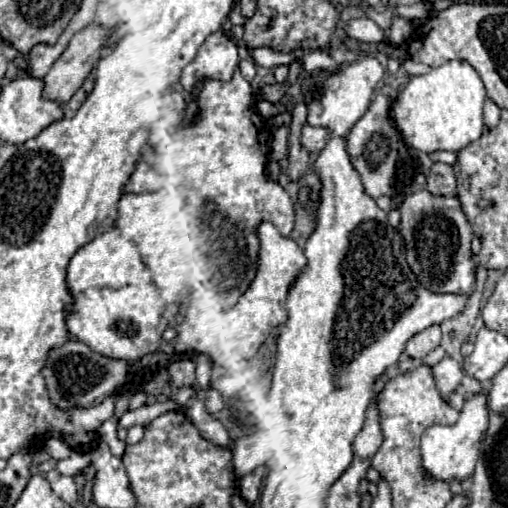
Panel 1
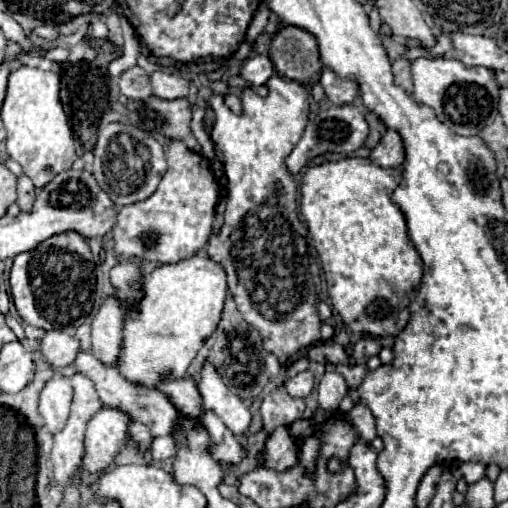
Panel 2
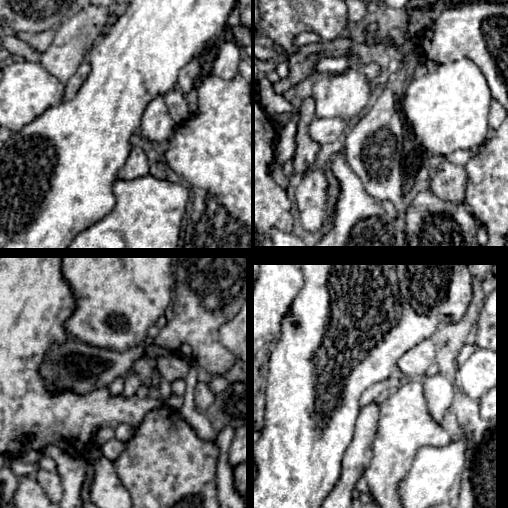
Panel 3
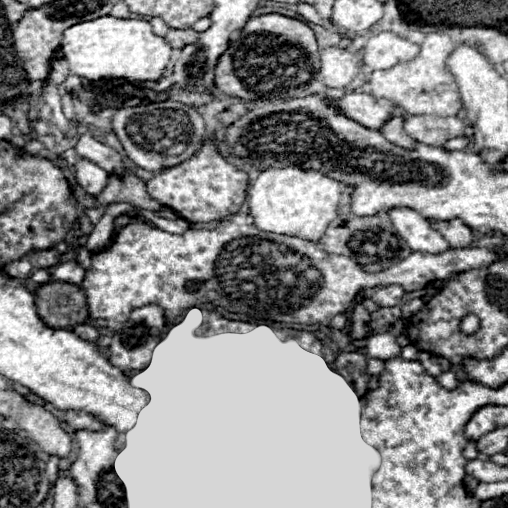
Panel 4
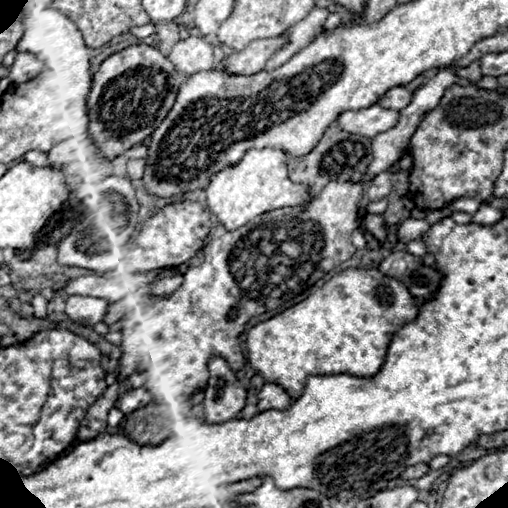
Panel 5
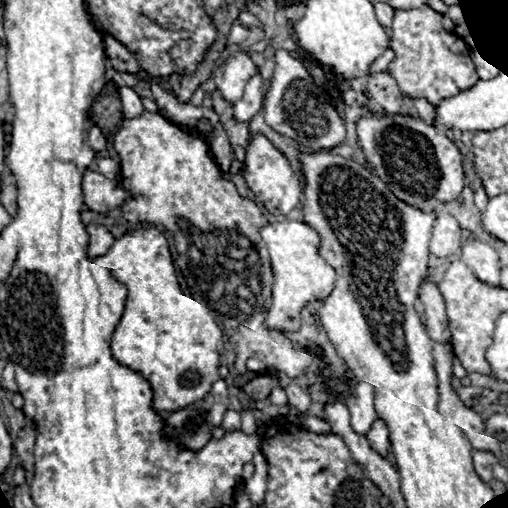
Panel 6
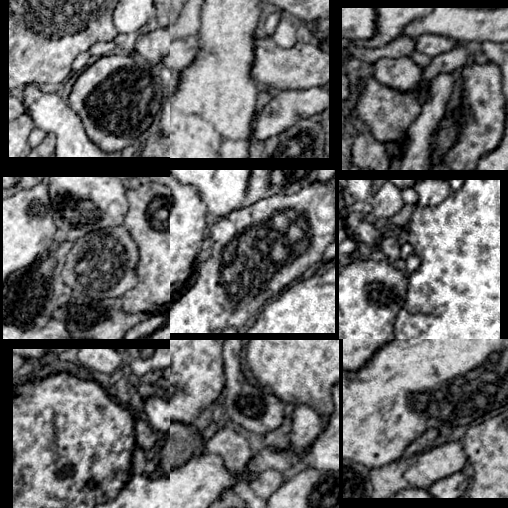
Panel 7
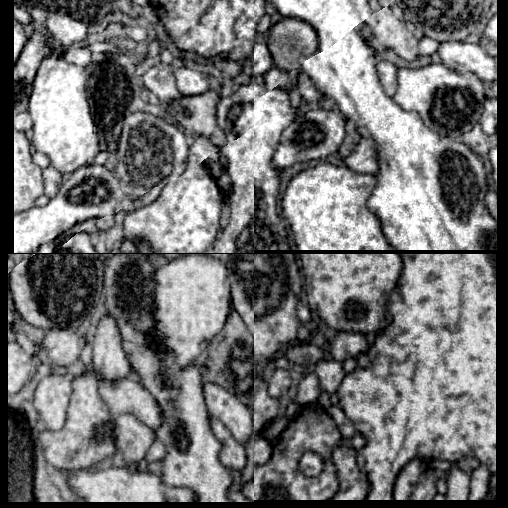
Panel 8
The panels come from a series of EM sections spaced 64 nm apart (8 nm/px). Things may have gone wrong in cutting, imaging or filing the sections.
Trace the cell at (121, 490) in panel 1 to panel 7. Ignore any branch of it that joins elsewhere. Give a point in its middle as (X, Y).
(483, 117)

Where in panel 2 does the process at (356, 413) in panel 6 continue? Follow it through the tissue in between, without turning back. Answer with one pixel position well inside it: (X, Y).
(217, 399)

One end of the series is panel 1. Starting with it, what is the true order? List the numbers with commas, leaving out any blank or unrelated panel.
1, 3, 6, 5, 4, 8, 2, 7

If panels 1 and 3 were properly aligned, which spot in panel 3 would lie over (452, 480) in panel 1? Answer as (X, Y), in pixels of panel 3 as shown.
(442, 496)

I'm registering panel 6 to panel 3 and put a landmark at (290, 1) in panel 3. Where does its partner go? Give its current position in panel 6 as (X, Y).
(145, 23)

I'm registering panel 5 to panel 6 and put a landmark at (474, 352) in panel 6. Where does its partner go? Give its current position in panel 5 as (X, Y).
(302, 1)

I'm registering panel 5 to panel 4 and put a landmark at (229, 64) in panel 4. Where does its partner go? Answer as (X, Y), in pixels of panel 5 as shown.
(106, 123)

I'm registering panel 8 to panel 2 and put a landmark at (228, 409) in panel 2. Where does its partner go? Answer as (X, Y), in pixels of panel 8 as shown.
(226, 410)

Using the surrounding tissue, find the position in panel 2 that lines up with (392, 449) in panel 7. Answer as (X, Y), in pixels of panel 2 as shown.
(482, 164)

